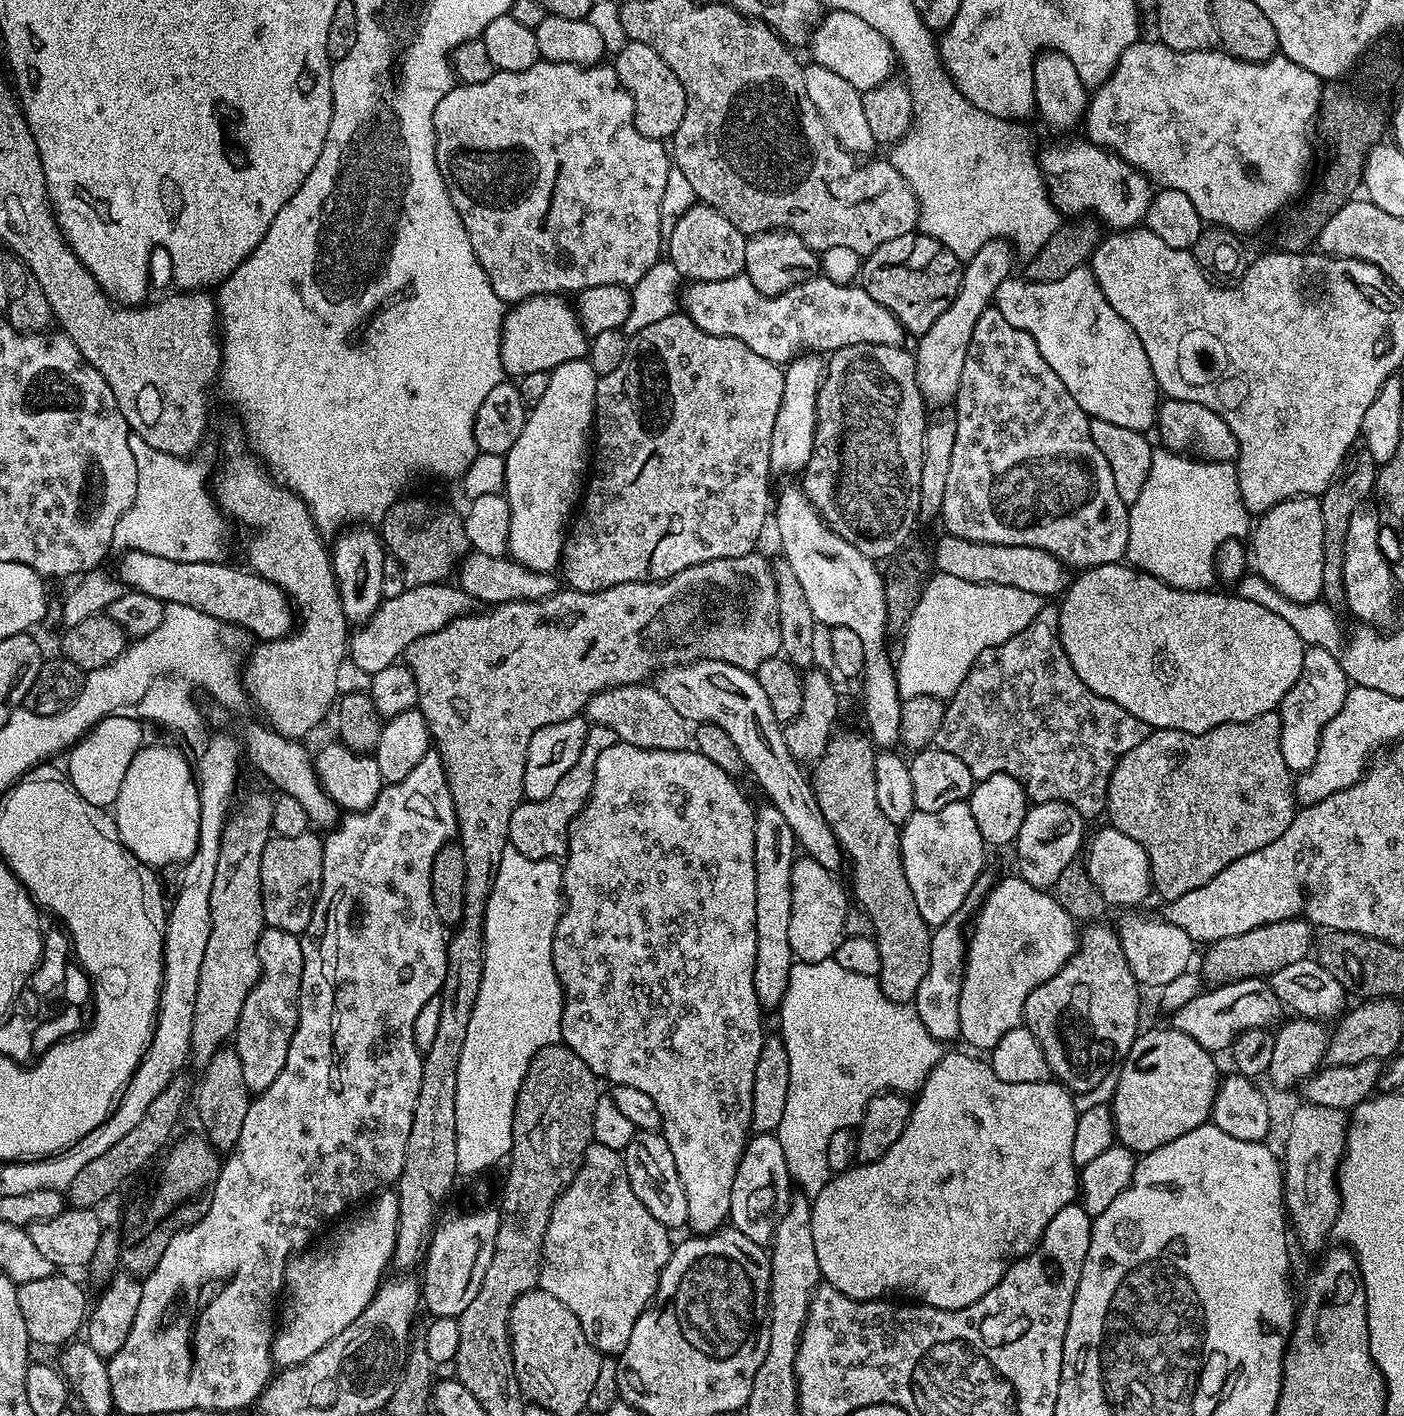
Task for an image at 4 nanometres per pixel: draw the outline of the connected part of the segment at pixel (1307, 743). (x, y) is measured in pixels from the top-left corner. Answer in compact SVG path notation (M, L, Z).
M1305 647L1302 658L1302 674L1298 682L1290 686L1286 698L1282 698L1280 713L1280 749L1282 759L1293 774L1310 770L1318 758L1318 742L1326 722L1342 710L1350 687L1348 675L1342 670L1339 659L1330 650Z

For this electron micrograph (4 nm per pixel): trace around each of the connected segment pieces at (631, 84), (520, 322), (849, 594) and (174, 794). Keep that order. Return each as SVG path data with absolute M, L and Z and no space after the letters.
M628 40L625 48L614 59L614 67L622 86L630 94L634 102L634 126L638 126L638 134L646 134L646 138L667 141L682 126L682 118L686 114L686 90L682 82L650 50L650 46L642 46L642 42Z
M547 292L520 300L505 311L504 325L500 327L500 357L504 371L509 377L519 378L535 372L549 373L552 369L562 366L562 362L583 360L587 357L590 338L580 325L580 317L575 307L564 300L567 299L563 295Z
M803 487L784 488L780 497L774 500L774 524L780 531L780 548L783 559L790 562L798 582L802 582L802 590L806 594L806 602L810 602L810 610L816 614L816 622L828 624L831 629L846 626L854 630L862 642L864 655L864 720L868 723L867 735L873 745L880 750L892 750L900 744L900 727L902 726L902 710L900 705L902 697L896 681L896 665L894 656L888 653L888 611L886 610L886 590L884 589L885 577L880 576L877 561L872 560L862 550L850 546L846 538L834 534L830 526L816 512L816 507L808 501Z
M162 744L144 745L118 791L112 814L124 848L151 868L183 865L192 859L201 834L200 789L192 764L178 750Z

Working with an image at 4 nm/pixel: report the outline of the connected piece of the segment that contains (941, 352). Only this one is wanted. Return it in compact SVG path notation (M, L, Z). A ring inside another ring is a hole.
M991 240L974 254L963 265L964 273L958 294L954 302L946 310L942 310L938 322L930 326L924 335L919 337L917 348L914 348L916 357L916 377L918 390L922 394L925 405L932 410L947 409L958 394L958 386L962 382L962 366L966 366L966 354L970 350L970 342L974 334L974 326L978 318L993 303L996 288L1013 275L1012 256L1014 249L1006 240Z

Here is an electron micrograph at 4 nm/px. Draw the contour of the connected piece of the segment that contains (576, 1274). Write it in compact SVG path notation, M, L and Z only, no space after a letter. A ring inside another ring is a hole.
M595 1142L589 1144L584 1161L576 1171L576 1177L564 1187L564 1192L554 1202L550 1222L546 1226L544 1259L540 1265L538 1287L546 1294L554 1294L582 1326L582 1334L596 1347L596 1351L612 1358L630 1342L630 1330L634 1322L652 1303L656 1295L658 1278L666 1266L674 1247L670 1230L658 1222L634 1194L630 1178L626 1174L624 1157Z

